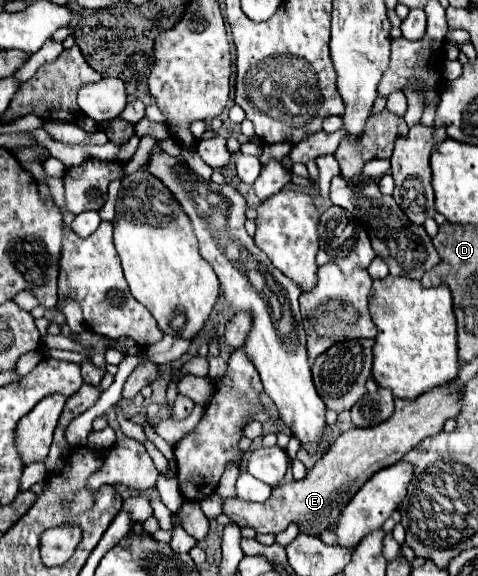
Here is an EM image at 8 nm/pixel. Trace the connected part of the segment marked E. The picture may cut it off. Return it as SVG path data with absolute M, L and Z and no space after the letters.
M453 380L449 382L449 386L445 386L445 390L433 390L433 394L423 394L417 400L395 398L395 412L389 420L377 426L351 428L343 432L307 472L305 480L273 488L269 500L261 504L241 502L239 498L223 498L223 514L227 514L239 526L249 526L257 532L279 534L291 522L299 522L301 532L309 532L315 536L319 536L327 528L335 530L335 522L345 504L377 470L397 464L423 438L441 432L447 418L457 416L459 392L461 386L457 380Z

